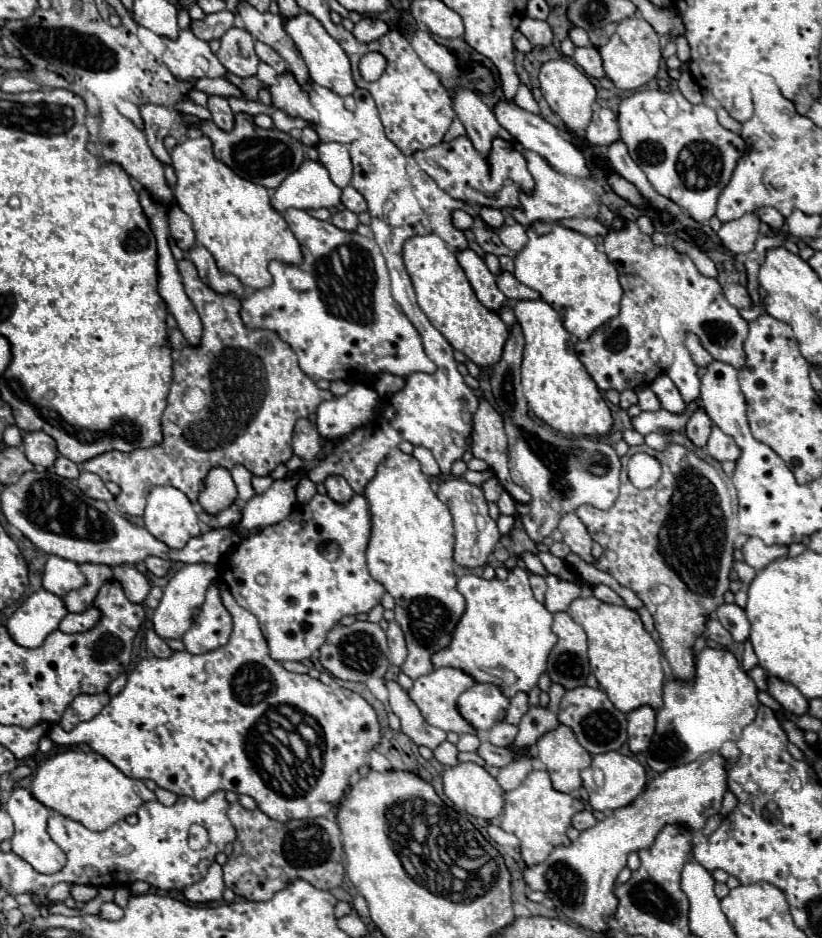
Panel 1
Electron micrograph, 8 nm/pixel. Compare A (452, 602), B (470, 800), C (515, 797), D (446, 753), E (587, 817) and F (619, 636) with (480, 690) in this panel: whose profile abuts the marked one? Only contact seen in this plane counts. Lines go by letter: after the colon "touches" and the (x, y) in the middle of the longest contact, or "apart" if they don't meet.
A: apart
B: apart
C: apart
D: apart
E: apart
F: apart

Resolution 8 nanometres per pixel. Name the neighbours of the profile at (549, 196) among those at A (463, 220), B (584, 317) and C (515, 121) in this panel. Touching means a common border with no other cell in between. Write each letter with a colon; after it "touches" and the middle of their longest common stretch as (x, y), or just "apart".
A: apart
B: touches (543, 220)
C: touches (546, 160)

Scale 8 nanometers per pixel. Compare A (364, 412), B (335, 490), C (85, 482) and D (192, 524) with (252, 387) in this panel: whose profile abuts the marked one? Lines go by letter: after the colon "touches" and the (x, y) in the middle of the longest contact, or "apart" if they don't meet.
A: touches (322, 401)
B: apart
C: touches (94, 474)
D: touches (170, 486)

